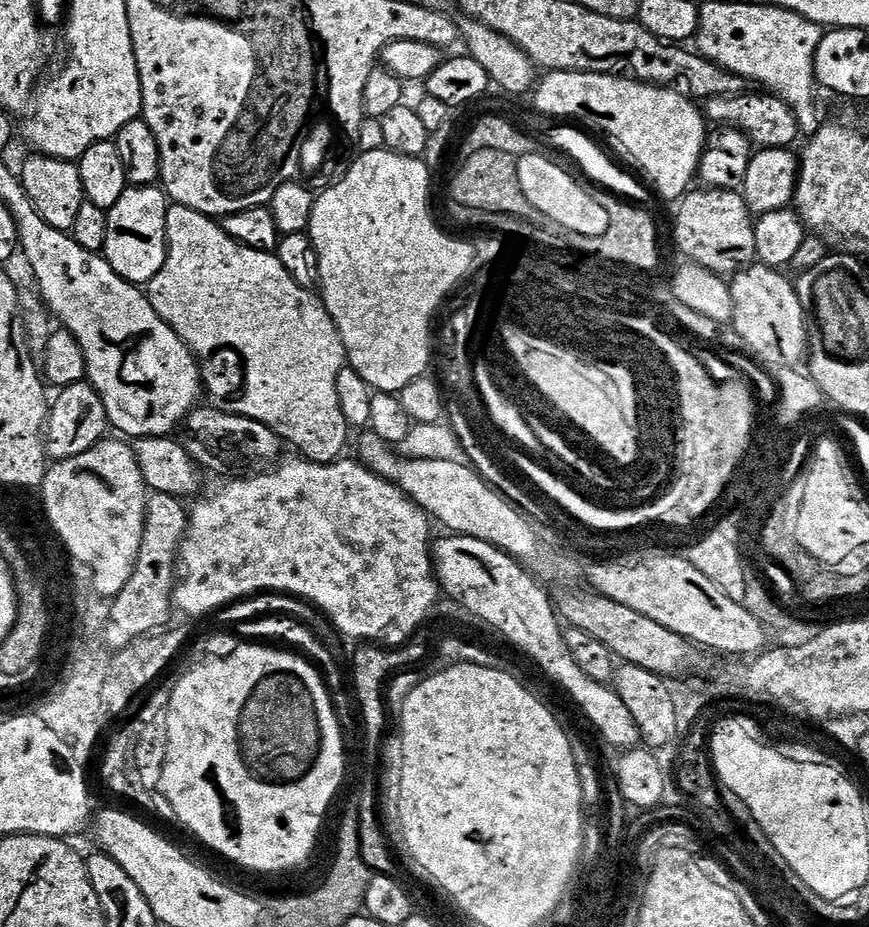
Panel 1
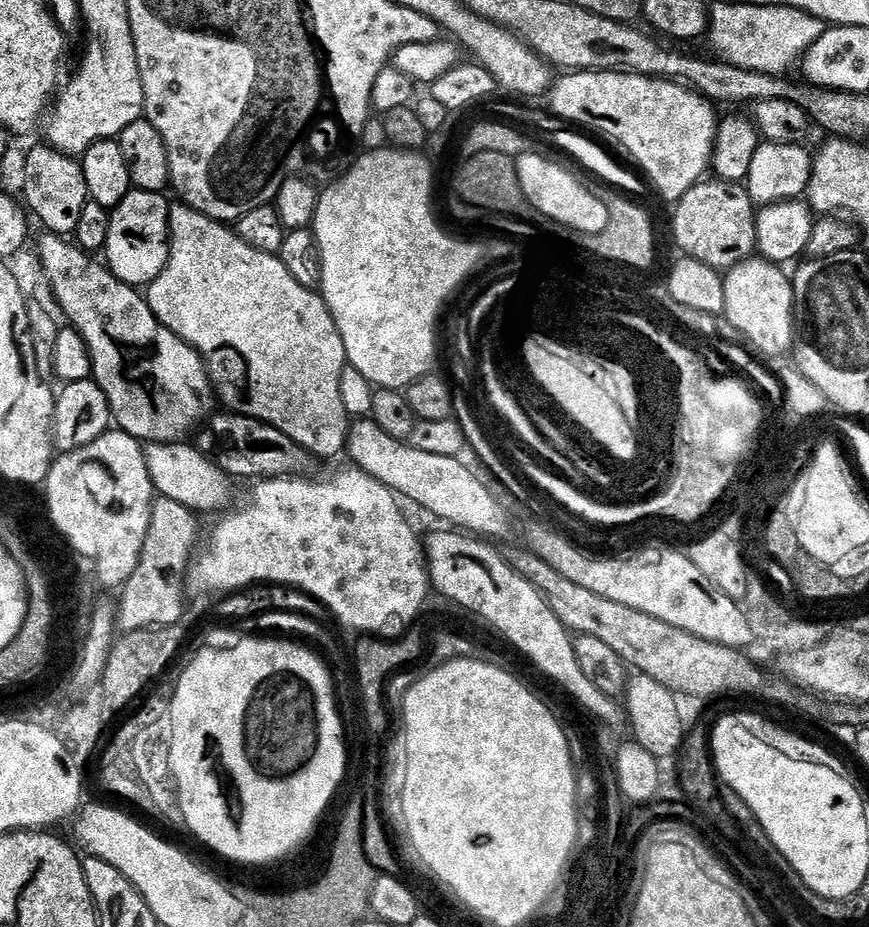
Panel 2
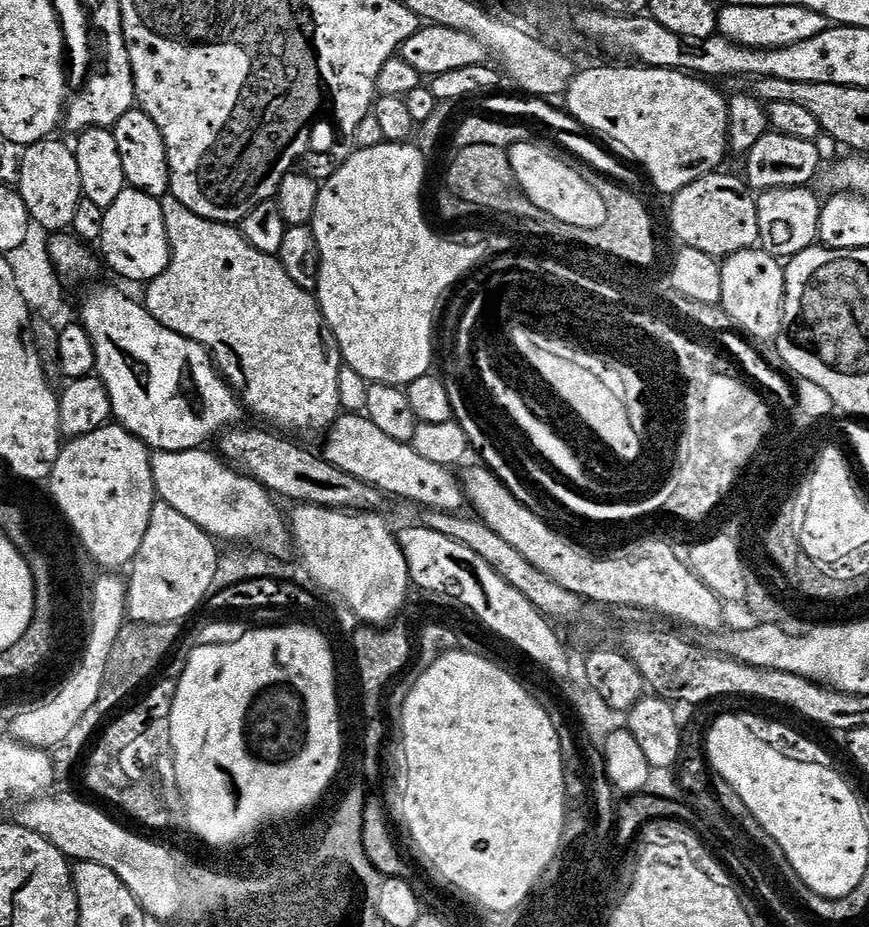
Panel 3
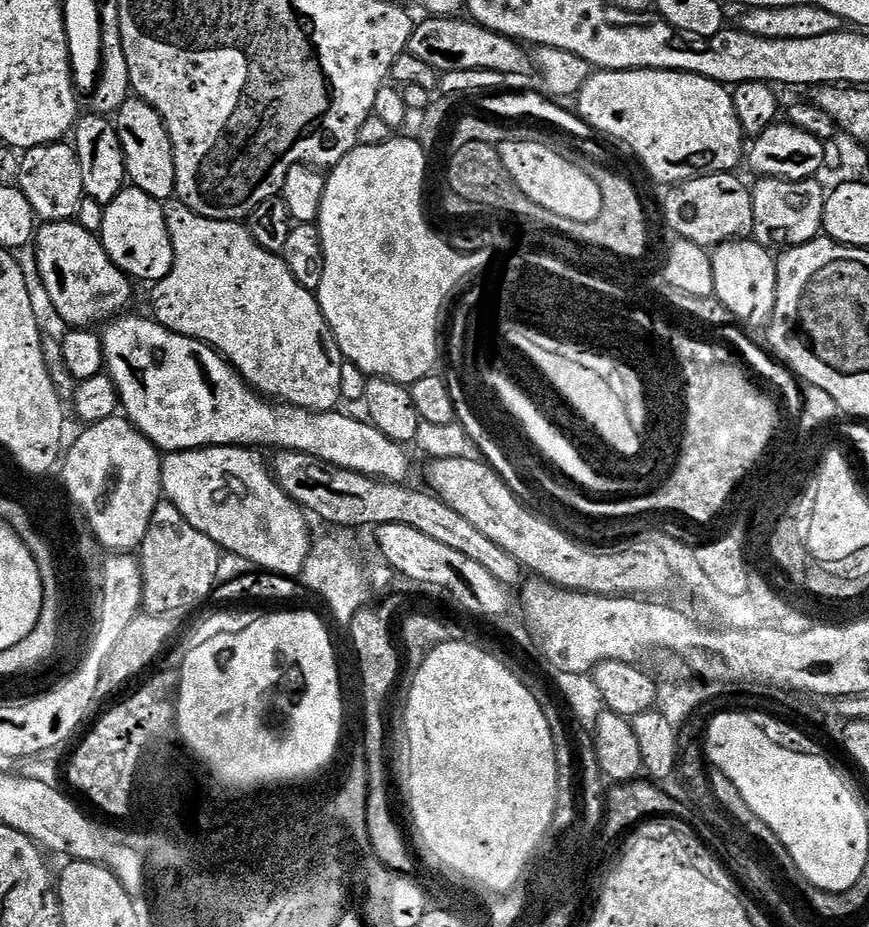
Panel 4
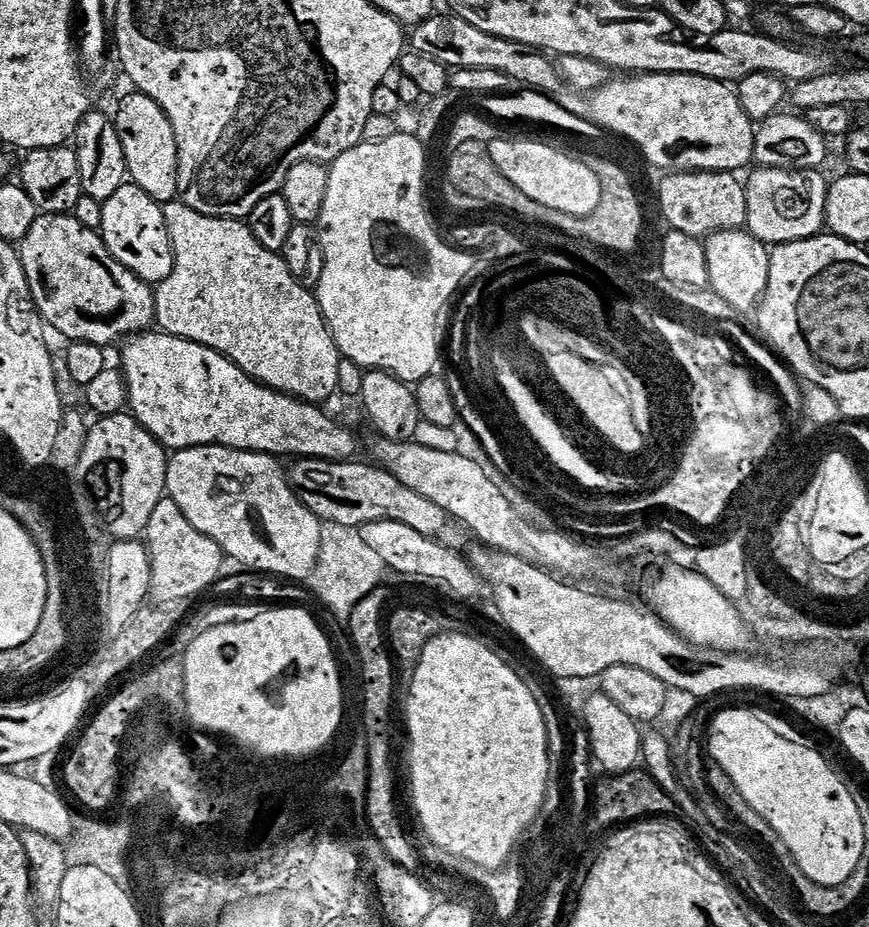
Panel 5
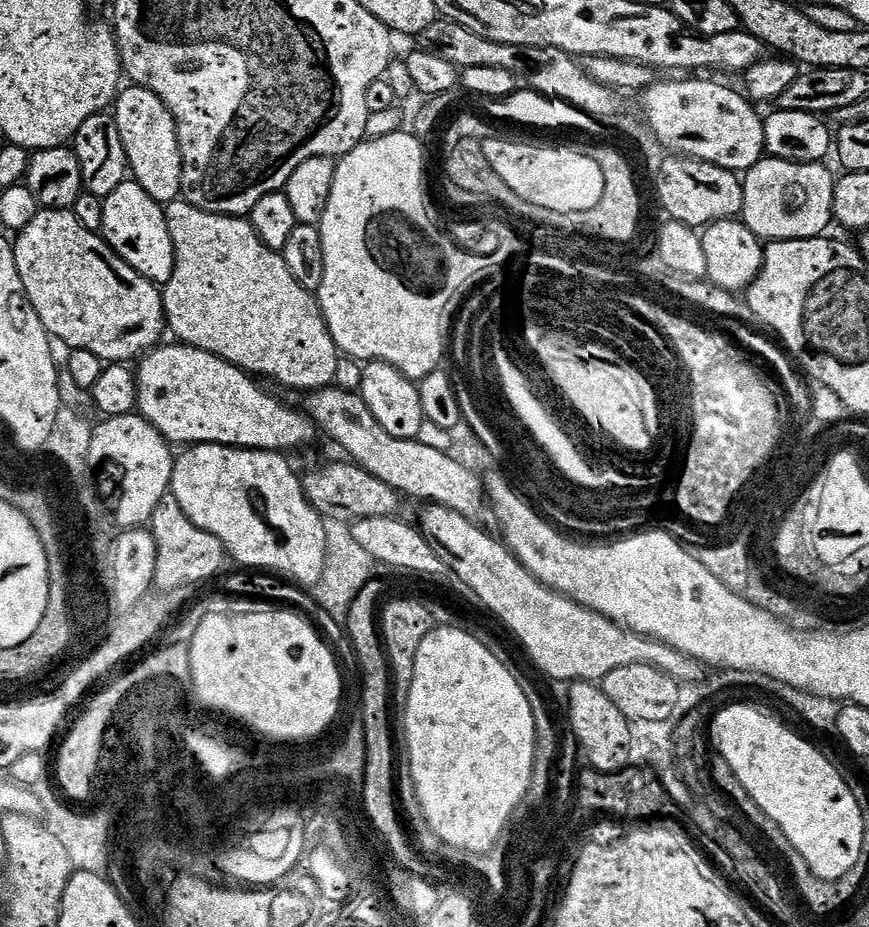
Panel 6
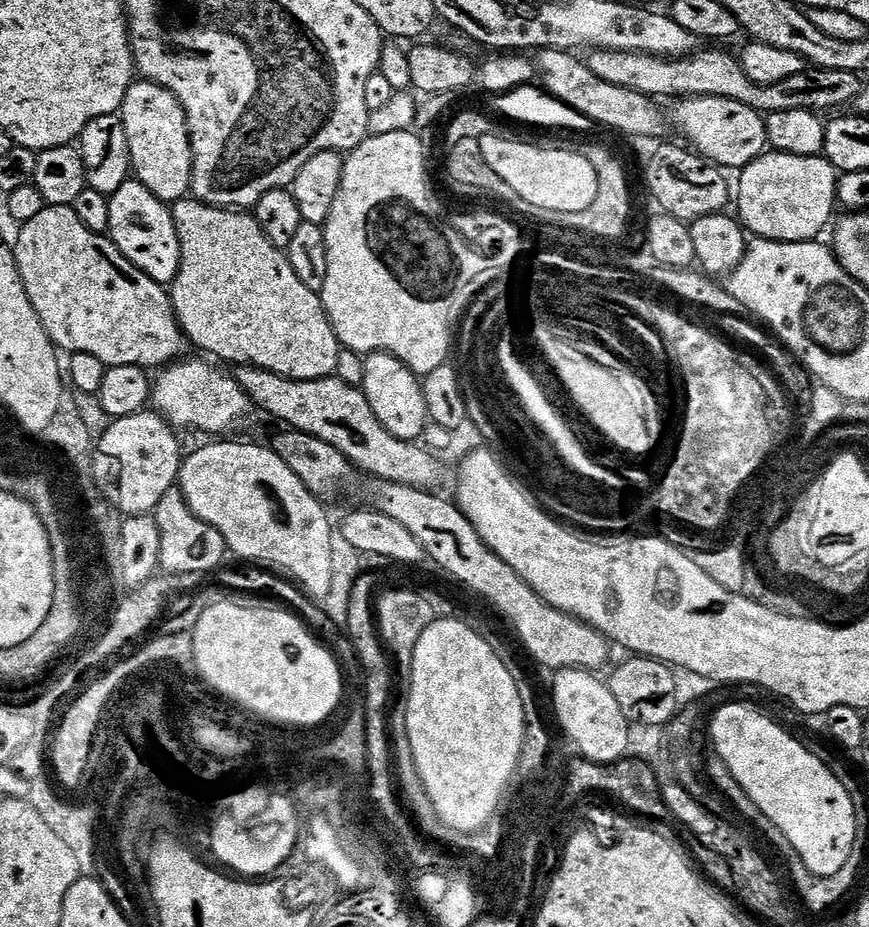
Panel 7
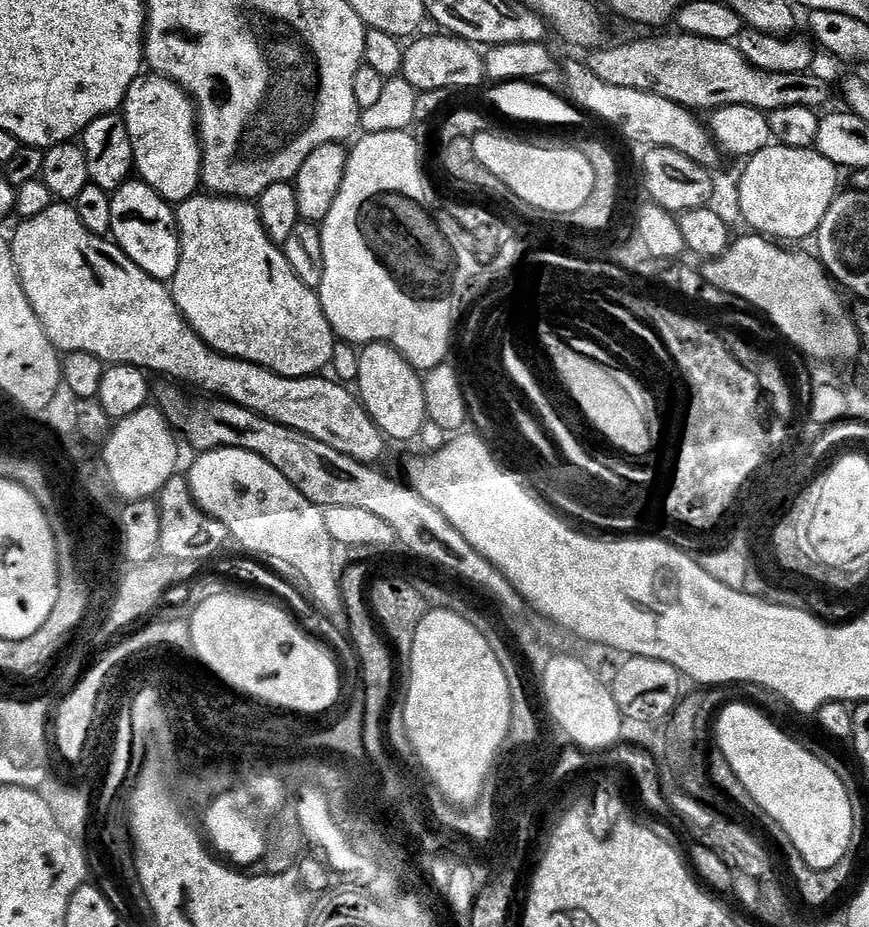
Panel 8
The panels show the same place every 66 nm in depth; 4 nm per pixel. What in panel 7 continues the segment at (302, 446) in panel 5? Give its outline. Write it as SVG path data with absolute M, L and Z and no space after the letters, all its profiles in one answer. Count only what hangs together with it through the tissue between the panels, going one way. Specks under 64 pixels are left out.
M181 358L165 367L152 385L151 407L163 416L173 429L193 428L196 432L209 432L209 437L220 438L223 432L232 432L244 424L254 413L254 405L235 375L223 372L215 363Z

